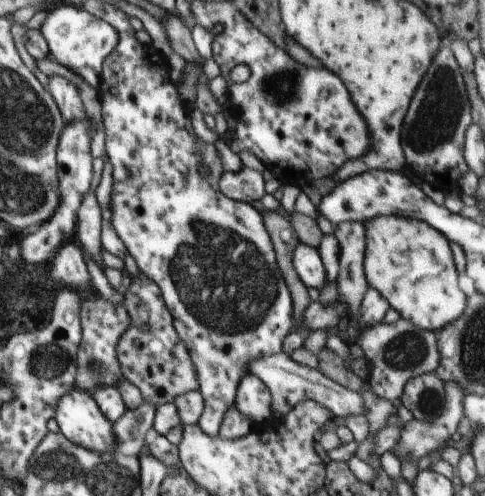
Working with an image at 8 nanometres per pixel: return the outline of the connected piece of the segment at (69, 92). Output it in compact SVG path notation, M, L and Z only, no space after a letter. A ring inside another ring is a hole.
M52 75L49 76L47 88L63 114L64 122L71 123L87 118L79 89L75 84L65 77Z

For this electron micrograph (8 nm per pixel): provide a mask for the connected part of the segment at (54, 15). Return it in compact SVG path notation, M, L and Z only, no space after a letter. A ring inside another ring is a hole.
M58 5L48 12L46 22L40 28L49 43L52 59L80 75L92 88L97 89L103 73L104 59L116 48L118 33L112 24L95 17L78 6Z

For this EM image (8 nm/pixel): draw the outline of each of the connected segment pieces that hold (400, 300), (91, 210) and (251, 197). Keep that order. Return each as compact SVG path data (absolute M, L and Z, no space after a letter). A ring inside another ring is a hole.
M380 215L363 222L365 226L364 270L369 286L378 290L396 309L402 319L413 322L419 329L439 332L441 328L462 316L467 296L458 285L458 271L450 241L431 224L420 219L398 215Z
M90 190L85 194L84 201L81 202L79 214L78 240L82 242L82 250L86 250L92 255L101 269L104 263L100 250L103 250L100 242L100 232L102 232L102 211L100 204L96 201L95 191Z
M243 164L237 172L224 172L219 186L220 190L231 199L251 204L260 201L266 194L263 174Z

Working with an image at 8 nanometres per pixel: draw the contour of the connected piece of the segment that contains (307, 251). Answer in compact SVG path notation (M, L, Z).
M299 242L293 250L293 265L307 288L322 290L327 284L327 272L318 249Z

